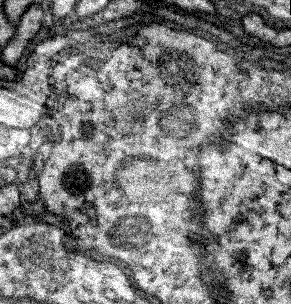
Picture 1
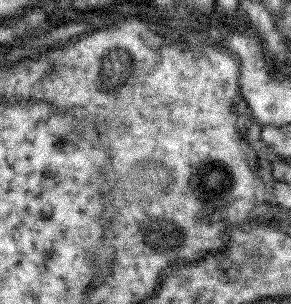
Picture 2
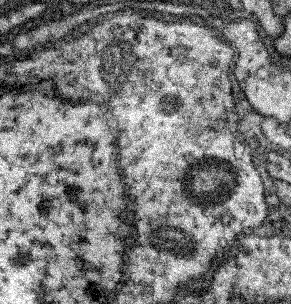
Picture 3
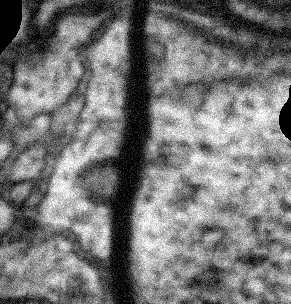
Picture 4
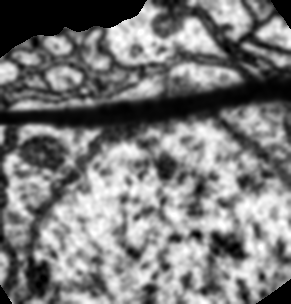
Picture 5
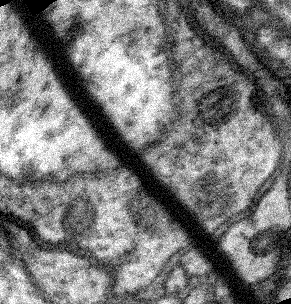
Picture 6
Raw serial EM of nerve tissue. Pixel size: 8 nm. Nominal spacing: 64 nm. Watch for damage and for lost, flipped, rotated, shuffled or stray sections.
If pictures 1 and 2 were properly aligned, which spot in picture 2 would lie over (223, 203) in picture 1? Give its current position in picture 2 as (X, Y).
(67, 203)

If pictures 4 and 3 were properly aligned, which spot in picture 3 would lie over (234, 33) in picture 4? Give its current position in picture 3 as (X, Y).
(36, 33)

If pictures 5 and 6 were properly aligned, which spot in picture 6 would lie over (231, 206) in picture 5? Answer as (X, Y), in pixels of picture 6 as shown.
(102, 44)

